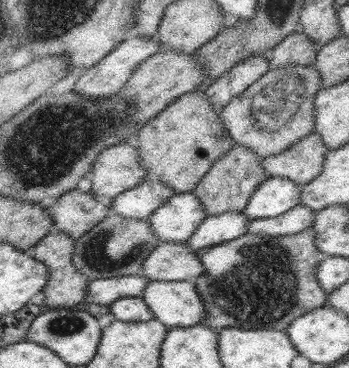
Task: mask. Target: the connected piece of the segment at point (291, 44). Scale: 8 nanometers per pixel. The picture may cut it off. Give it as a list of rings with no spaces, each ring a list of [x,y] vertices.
[[[301,31],[289,34],[267,54],[270,69],[288,65],[313,66],[316,62],[317,47]]]

